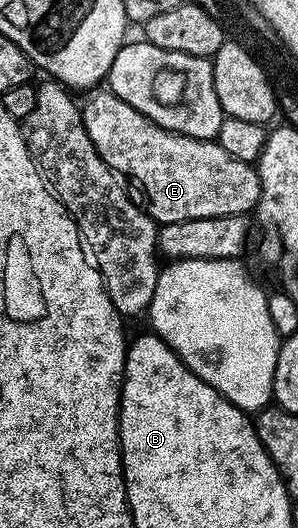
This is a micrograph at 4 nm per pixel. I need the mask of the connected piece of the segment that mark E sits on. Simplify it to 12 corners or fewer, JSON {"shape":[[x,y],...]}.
{"shape":[[107,87],[86,135],[157,226],[248,215],[249,162],[158,127]]}

